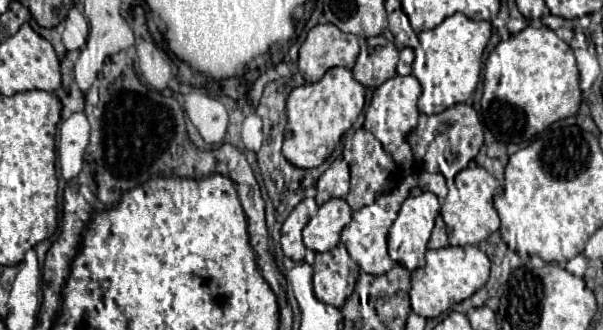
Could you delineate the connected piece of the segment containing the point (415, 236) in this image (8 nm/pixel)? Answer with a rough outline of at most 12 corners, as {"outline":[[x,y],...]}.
{"outline":[[430,191],[408,197],[388,233],[388,251],[408,271],[424,267],[440,213]]}

